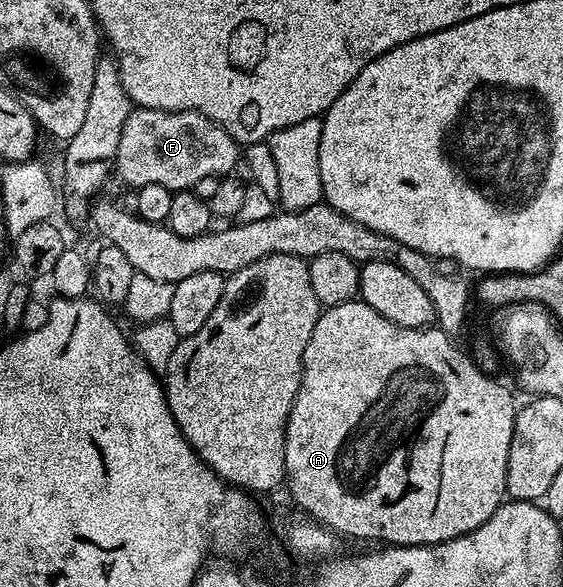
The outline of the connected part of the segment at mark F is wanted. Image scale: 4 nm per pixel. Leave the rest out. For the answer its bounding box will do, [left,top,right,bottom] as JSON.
[113,109,241,191]

